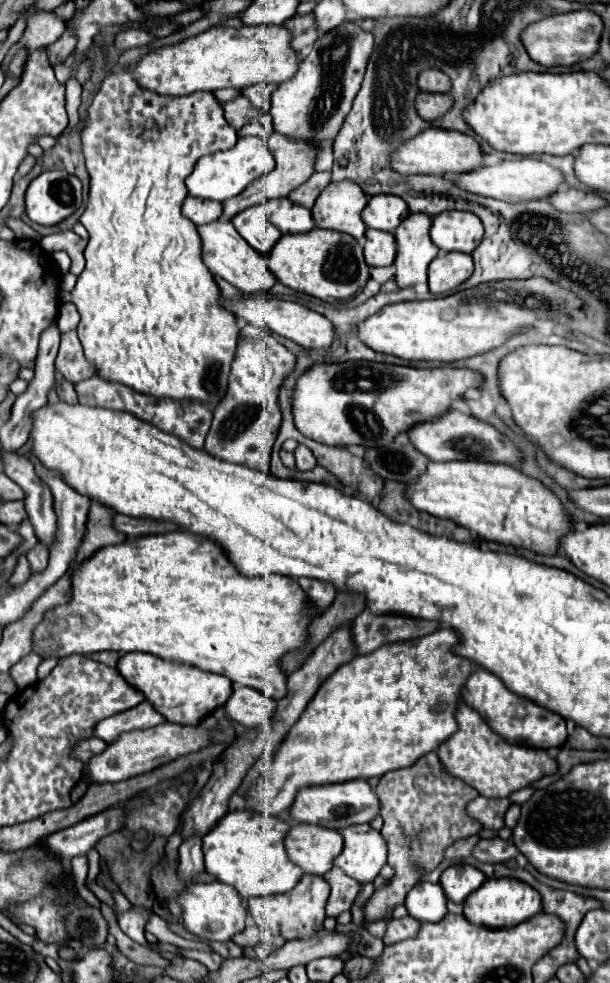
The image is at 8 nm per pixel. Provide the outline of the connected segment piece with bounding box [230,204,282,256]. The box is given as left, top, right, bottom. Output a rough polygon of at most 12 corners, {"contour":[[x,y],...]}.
{"contour":[[258,204],[230,220],[260,254],[268,254],[280,230]]}

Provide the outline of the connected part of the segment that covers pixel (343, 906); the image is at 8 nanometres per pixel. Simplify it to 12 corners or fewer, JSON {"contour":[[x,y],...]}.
{"contour":[[336,866],[324,874],[332,888],[326,916],[350,910],[362,884]]}

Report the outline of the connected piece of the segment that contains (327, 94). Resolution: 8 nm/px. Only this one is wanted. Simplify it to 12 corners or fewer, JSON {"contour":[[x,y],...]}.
{"contour":[[346,20],[272,94],[276,132],[320,148],[360,90],[374,34]]}

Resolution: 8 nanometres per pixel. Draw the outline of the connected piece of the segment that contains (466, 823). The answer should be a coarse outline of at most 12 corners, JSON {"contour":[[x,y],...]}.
{"contour":[[436,752],[378,782],[394,876],[364,924],[404,904],[452,842],[478,792]]}

